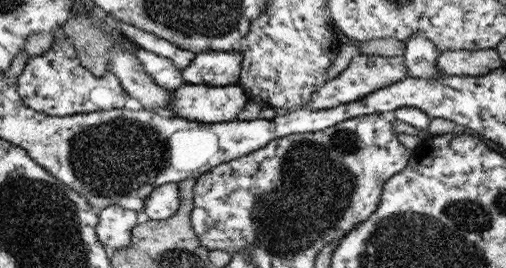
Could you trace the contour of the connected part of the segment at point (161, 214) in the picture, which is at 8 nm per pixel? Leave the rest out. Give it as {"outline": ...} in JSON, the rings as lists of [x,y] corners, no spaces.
{"outline":[[[167,183],[148,195],[143,211],[150,221],[162,221],[175,215],[179,206],[178,183]]]}

